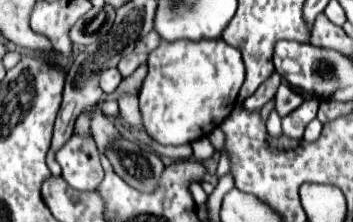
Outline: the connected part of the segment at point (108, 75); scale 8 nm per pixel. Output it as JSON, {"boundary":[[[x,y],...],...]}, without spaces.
{"boundary":[[[106,69],[100,77],[100,87],[104,93],[114,93],[116,87],[120,85],[120,81],[122,81],[122,77],[120,77],[118,69]]]}

